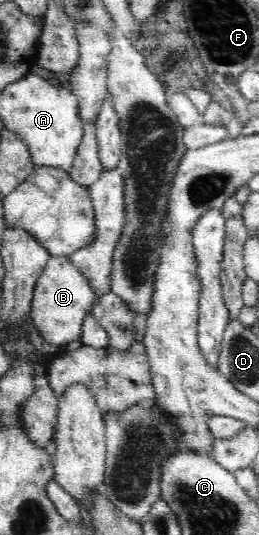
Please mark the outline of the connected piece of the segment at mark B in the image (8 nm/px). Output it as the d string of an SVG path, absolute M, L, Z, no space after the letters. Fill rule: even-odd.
M51 256L34 285L31 316L42 337L48 343L64 349L71 341L80 339L83 321L95 303L95 289L89 279L74 265L71 256Z

